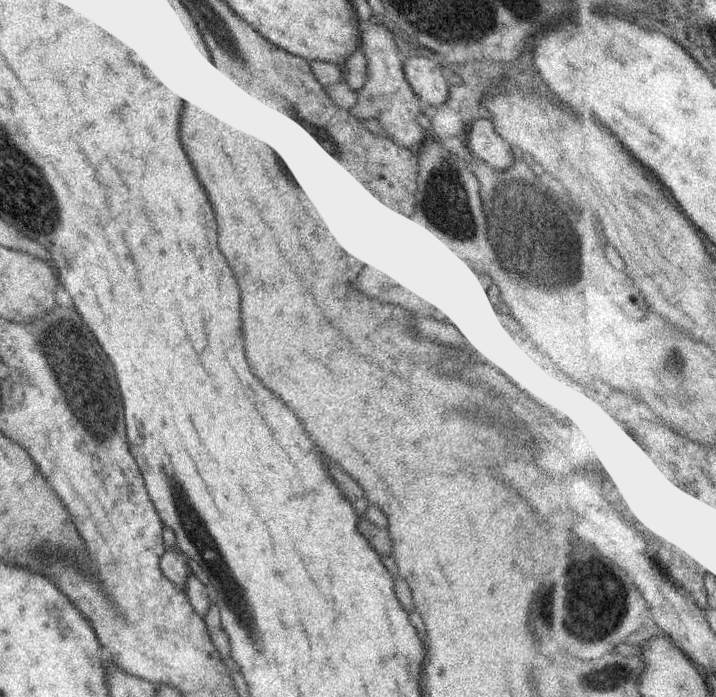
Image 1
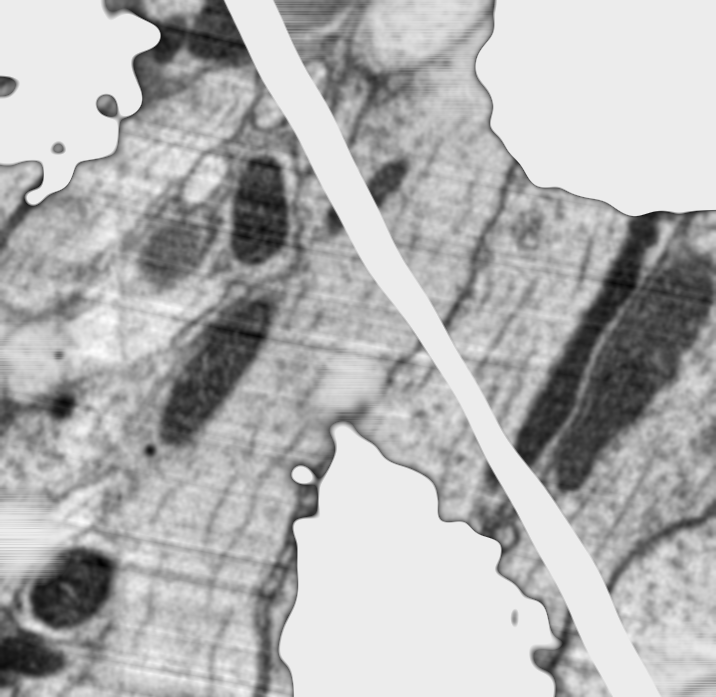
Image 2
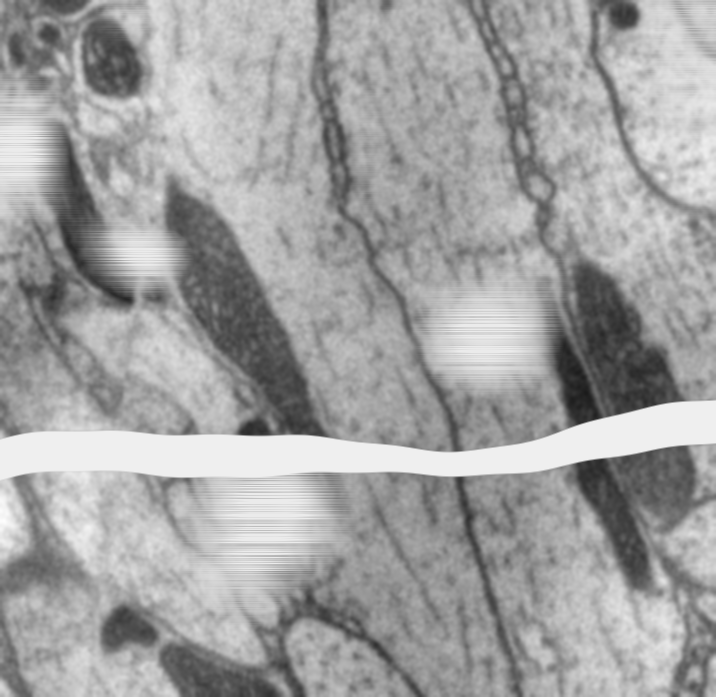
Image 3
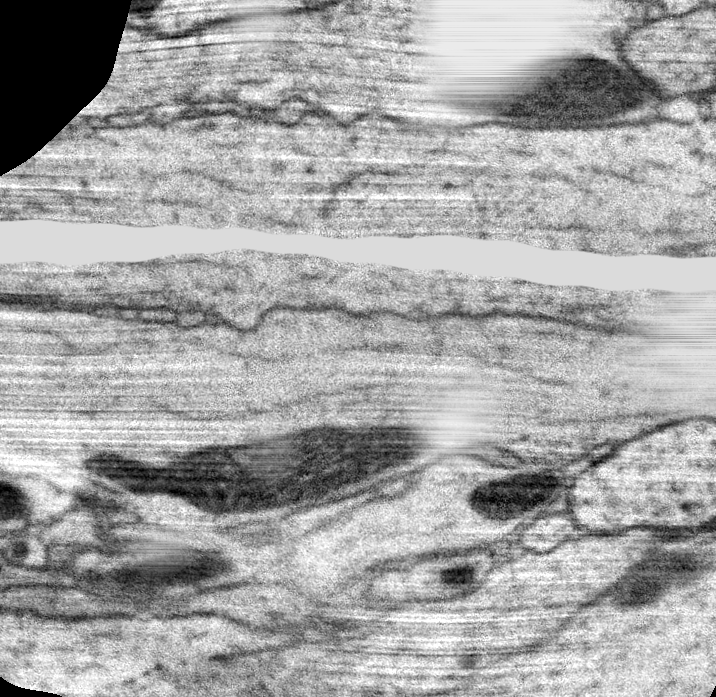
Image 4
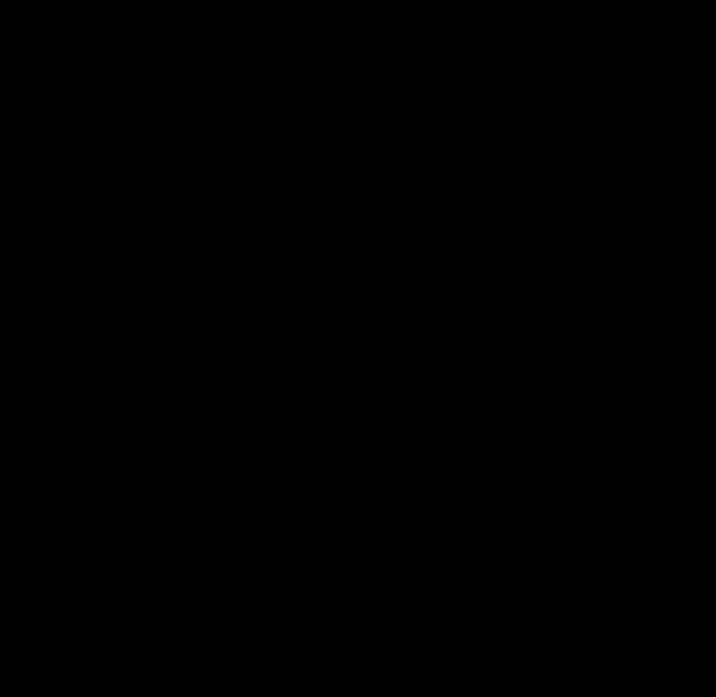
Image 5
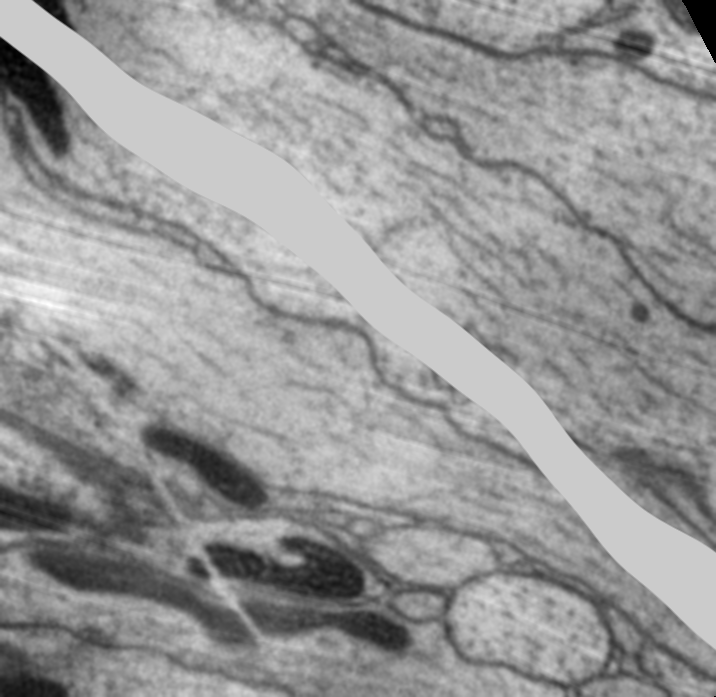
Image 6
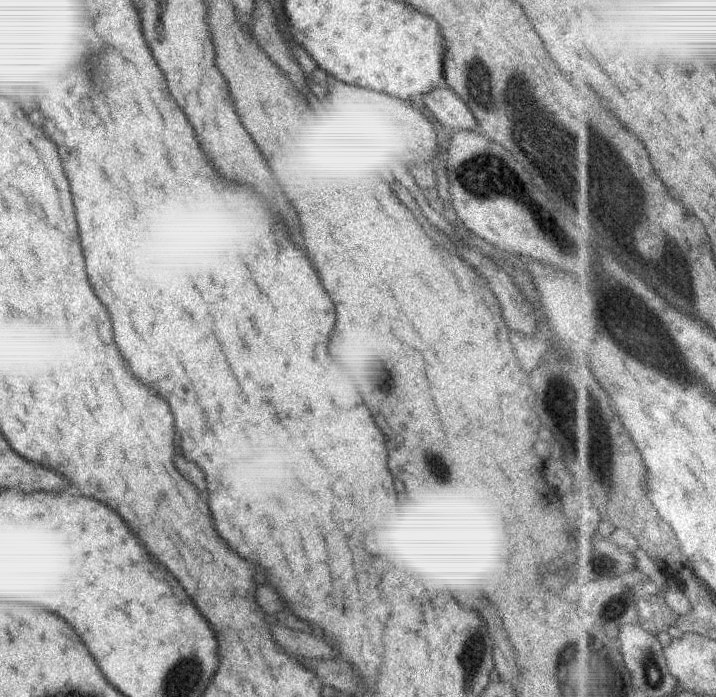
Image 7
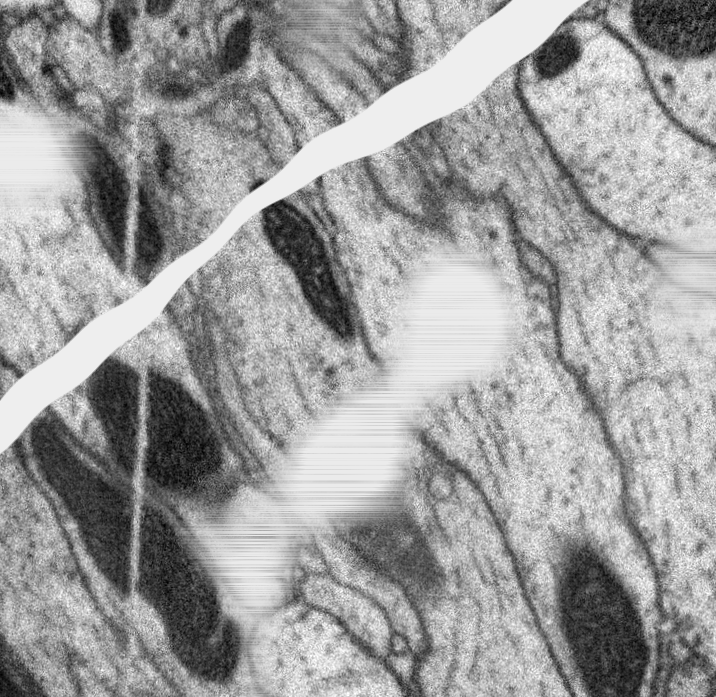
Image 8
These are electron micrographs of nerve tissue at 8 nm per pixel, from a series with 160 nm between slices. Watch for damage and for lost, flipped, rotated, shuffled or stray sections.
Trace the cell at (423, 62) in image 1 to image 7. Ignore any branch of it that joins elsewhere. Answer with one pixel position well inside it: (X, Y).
(452, 111)

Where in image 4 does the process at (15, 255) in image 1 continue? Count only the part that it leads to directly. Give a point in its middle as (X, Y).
(676, 55)

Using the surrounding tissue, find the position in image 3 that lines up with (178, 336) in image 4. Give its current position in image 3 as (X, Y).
(323, 158)

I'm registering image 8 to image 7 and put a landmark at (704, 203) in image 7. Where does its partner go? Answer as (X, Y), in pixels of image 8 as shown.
(15, 486)

